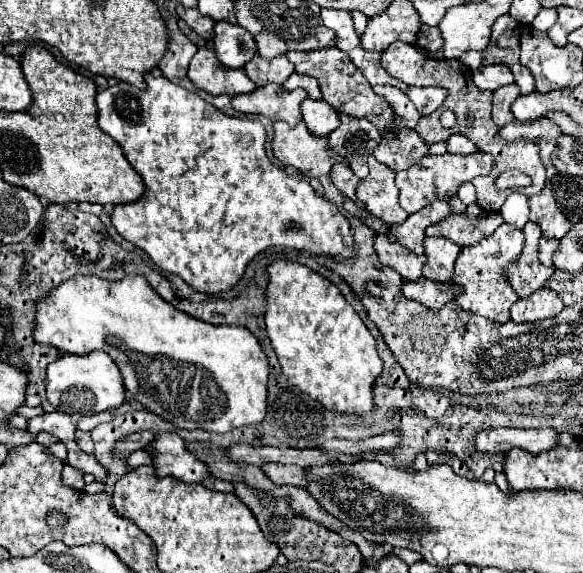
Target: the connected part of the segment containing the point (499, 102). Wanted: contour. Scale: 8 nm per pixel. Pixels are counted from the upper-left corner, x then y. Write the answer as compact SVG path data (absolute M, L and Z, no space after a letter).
M506 84L494 92L492 98L492 120L496 126L506 126L514 122L514 116L510 112L512 102L520 96L520 88L516 84Z

